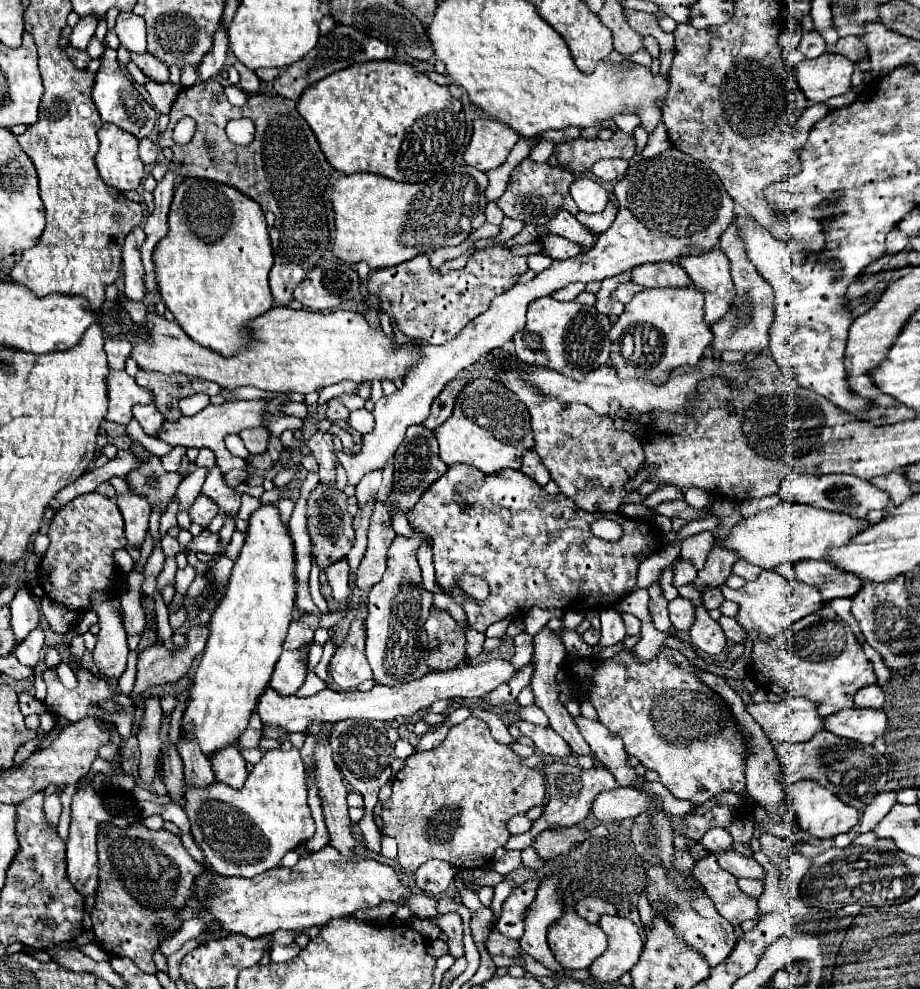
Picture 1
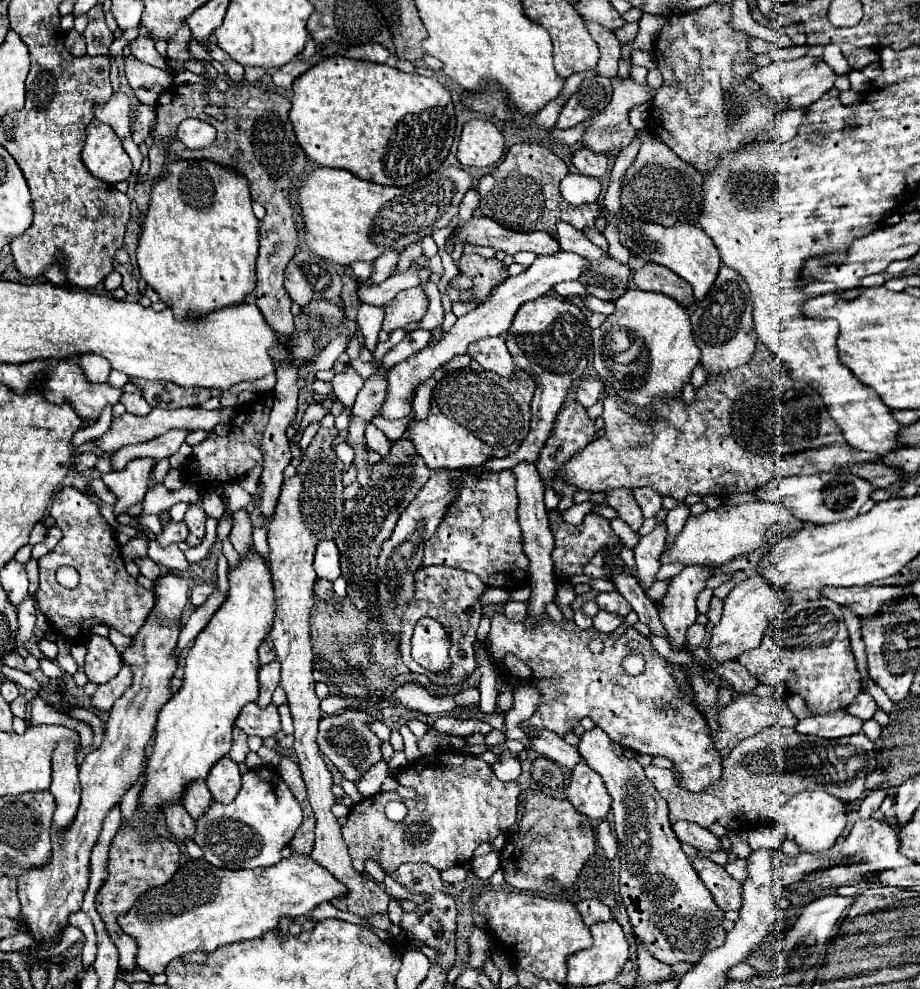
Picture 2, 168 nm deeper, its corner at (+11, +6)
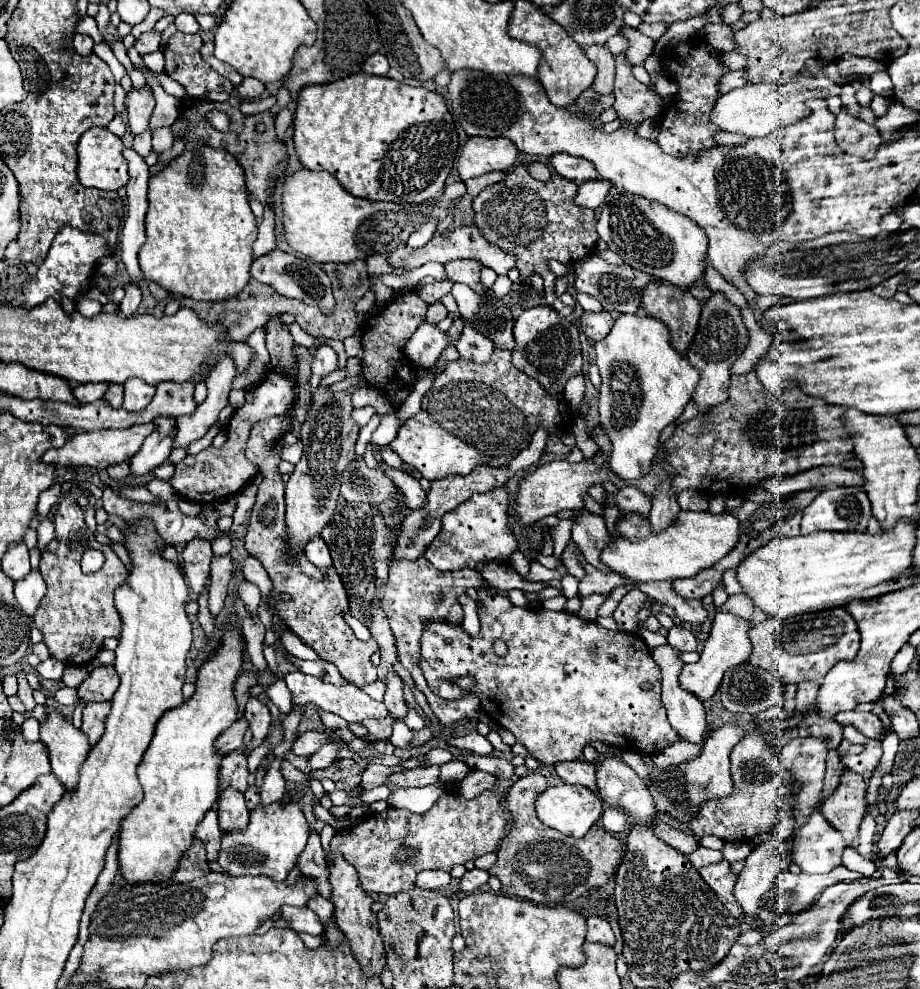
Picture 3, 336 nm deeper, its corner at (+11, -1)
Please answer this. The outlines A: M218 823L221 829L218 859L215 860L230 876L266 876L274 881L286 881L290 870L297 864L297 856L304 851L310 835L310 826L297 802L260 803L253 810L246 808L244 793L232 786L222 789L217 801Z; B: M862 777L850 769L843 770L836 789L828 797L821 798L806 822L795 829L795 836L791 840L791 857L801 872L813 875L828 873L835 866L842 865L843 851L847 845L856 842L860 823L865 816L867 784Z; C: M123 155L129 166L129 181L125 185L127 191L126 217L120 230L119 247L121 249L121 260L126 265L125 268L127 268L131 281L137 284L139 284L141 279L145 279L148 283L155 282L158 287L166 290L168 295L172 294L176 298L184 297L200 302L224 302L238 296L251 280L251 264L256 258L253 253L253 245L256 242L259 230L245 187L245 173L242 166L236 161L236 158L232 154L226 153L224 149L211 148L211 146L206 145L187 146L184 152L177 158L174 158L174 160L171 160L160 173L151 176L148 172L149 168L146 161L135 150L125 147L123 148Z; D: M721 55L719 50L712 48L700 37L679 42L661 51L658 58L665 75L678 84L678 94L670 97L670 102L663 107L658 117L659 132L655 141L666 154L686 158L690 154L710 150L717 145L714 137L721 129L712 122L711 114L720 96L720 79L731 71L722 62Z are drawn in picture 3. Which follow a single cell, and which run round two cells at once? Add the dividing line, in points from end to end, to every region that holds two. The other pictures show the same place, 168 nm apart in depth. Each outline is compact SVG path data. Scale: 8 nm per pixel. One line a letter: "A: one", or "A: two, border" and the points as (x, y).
A: two, border (249, 811), (247, 824), (243, 828), (231, 829), (221, 833)
B: two, border (823, 798), (821, 814), (849, 844)
C: two, border (151, 176), (146, 195), (145, 241), (137, 253), (143, 278)
D: one

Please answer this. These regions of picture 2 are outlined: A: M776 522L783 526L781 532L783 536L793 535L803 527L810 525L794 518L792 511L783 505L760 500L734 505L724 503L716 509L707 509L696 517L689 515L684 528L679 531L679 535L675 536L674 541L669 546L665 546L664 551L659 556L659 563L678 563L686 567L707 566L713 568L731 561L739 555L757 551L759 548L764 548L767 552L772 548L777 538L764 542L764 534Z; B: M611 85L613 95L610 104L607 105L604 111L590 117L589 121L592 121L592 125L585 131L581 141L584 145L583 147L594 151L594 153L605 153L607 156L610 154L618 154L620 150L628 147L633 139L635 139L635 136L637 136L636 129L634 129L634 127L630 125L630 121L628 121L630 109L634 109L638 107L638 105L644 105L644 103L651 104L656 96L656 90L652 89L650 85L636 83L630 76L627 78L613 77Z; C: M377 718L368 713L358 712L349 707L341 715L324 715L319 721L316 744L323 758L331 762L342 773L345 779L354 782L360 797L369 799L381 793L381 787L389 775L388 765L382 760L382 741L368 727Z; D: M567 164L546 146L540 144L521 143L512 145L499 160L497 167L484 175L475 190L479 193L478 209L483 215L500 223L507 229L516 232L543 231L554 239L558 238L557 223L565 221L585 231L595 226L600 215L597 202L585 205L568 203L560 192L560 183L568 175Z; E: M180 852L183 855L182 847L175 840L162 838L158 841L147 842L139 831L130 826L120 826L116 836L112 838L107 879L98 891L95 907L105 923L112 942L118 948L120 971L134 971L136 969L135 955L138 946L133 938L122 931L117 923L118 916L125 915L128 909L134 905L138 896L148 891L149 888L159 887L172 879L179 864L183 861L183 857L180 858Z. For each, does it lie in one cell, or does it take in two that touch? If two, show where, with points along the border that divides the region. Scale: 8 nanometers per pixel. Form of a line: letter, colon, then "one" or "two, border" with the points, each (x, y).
A: one
B: one
C: two, border (381, 760), (370, 766), (354, 782)
D: one
E: one

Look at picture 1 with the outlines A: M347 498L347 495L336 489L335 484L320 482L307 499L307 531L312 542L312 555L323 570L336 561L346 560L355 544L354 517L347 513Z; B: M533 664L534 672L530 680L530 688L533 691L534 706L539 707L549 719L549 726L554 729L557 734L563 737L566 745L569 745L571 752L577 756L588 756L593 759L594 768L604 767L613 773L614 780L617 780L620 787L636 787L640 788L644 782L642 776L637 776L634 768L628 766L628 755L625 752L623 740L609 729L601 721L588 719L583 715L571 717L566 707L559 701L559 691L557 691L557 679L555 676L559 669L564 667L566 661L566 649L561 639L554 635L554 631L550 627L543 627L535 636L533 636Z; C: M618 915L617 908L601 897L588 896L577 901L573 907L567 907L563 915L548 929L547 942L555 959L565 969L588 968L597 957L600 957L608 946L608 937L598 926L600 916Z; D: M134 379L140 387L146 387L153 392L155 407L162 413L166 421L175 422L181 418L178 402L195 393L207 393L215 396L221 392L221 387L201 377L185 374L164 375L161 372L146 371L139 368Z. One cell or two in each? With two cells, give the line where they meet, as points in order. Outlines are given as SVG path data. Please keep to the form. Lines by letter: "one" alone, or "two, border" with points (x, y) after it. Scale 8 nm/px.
A: one
B: two, border (574, 718), (572, 721), (581, 736), (603, 766)
C: two, border (573, 907), (580, 916), (589, 922), (597, 924)
D: one

